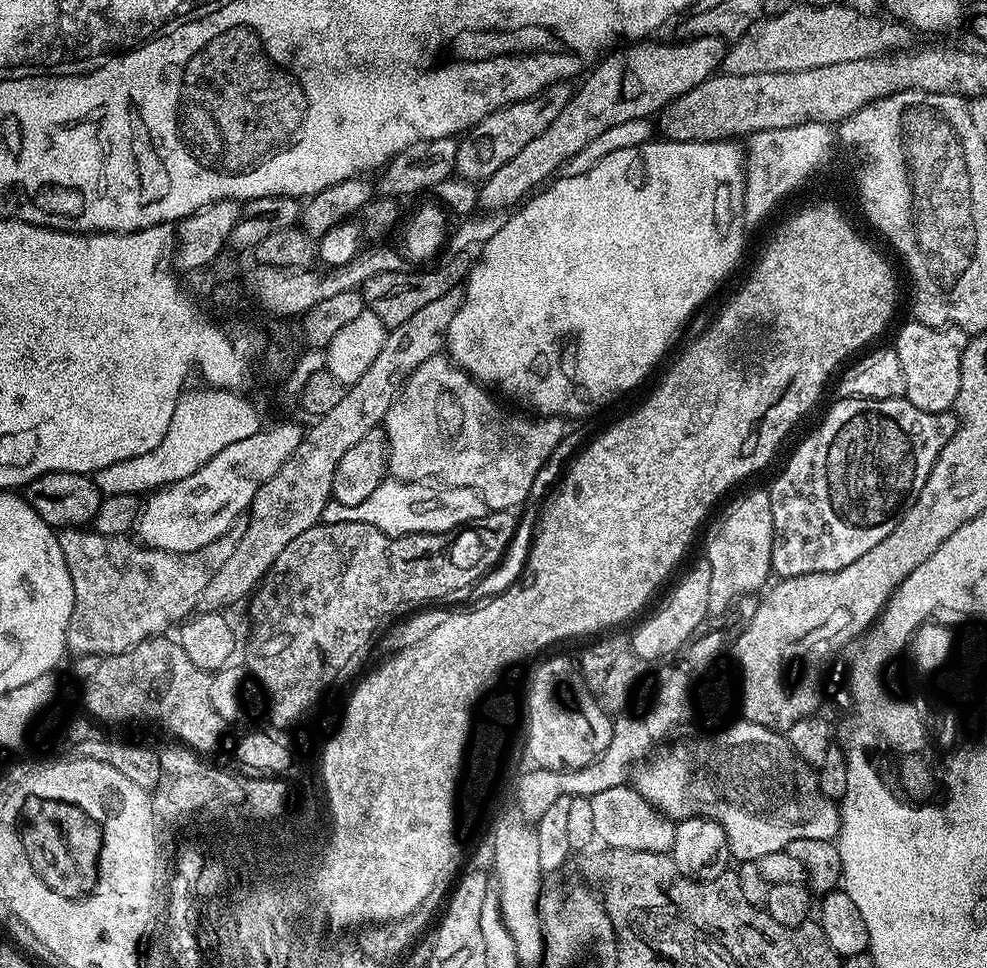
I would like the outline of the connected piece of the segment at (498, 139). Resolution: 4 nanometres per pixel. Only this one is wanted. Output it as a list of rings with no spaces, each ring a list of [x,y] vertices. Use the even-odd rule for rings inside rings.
[[[571,83],[549,84],[544,91],[508,104],[474,125],[459,141],[455,175],[462,180],[483,182],[490,178],[490,174],[494,174],[494,170],[498,170],[498,166],[506,166],[506,162],[510,162],[510,158],[514,158],[514,154],[526,146],[526,142],[534,142],[534,138],[538,138],[538,134],[542,134],[542,130],[546,130],[546,126],[550,126],[558,114],[562,114],[574,91],[573,85],[568,84]]]

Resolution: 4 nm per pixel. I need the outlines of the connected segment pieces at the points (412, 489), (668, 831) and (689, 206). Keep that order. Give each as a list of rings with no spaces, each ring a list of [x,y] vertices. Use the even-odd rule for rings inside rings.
[[[385,478],[358,506],[342,506],[330,502],[324,508],[323,523],[362,522],[382,530],[388,536],[413,536],[419,532],[449,532],[451,528],[460,528],[463,524],[474,522],[488,515],[490,509],[480,493],[474,488],[449,488],[447,486],[429,486],[424,482],[399,482]]]
[[[619,784],[588,797],[588,801],[594,814],[594,830],[599,843],[609,844],[609,849],[612,850],[625,848],[635,852],[671,853],[677,821],[669,819],[653,804],[646,802],[646,798],[642,798],[635,786]]]
[[[656,138],[630,150],[614,150],[614,154],[606,154],[606,158],[586,170],[586,174],[560,176],[541,187],[531,198],[525,199],[511,213],[513,216],[509,215],[505,219],[498,234],[494,234],[494,238],[490,238],[479,249],[480,257],[477,260],[475,257],[471,265],[463,285],[464,301],[454,314],[454,320],[450,322],[446,341],[446,352],[452,363],[457,364],[485,389],[505,392],[506,395],[529,404],[536,411],[533,413],[544,418],[588,416],[591,412],[606,407],[615,396],[638,387],[647,378],[648,371],[663,358],[676,331],[695,314],[699,304],[704,304],[711,298],[712,291],[735,270],[736,263],[744,252],[745,217],[732,213],[728,192],[743,193],[745,165],[741,155],[736,154],[731,144],[733,143],[723,140]]]

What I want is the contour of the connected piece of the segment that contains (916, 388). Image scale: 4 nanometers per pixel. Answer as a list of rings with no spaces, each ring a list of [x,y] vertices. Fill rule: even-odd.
[[[919,322],[911,323],[901,326],[894,341],[898,362],[902,362],[902,375],[906,378],[903,399],[927,412],[955,409],[958,386],[962,382],[962,354],[968,345],[969,333],[963,328],[935,328]]]

